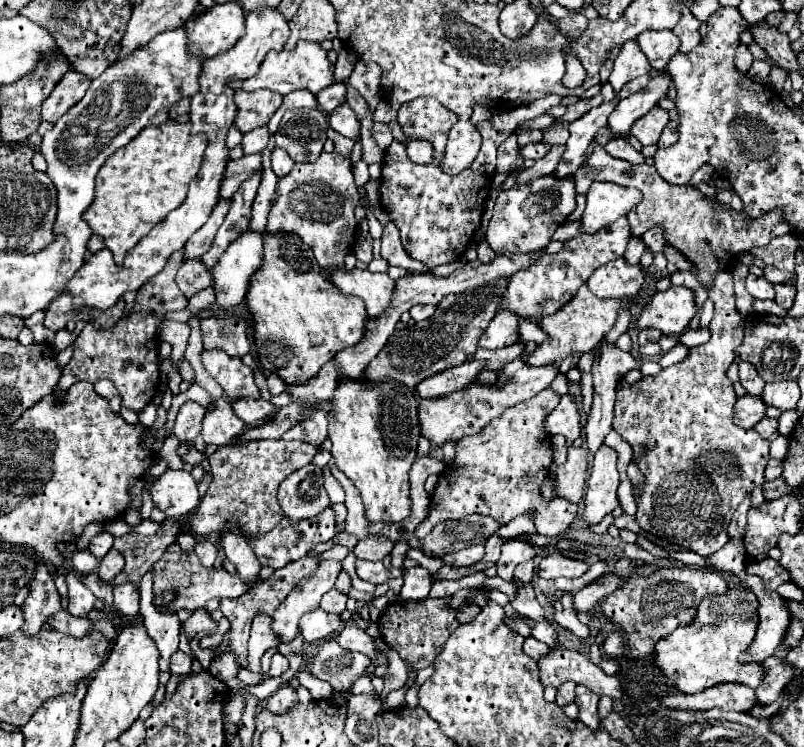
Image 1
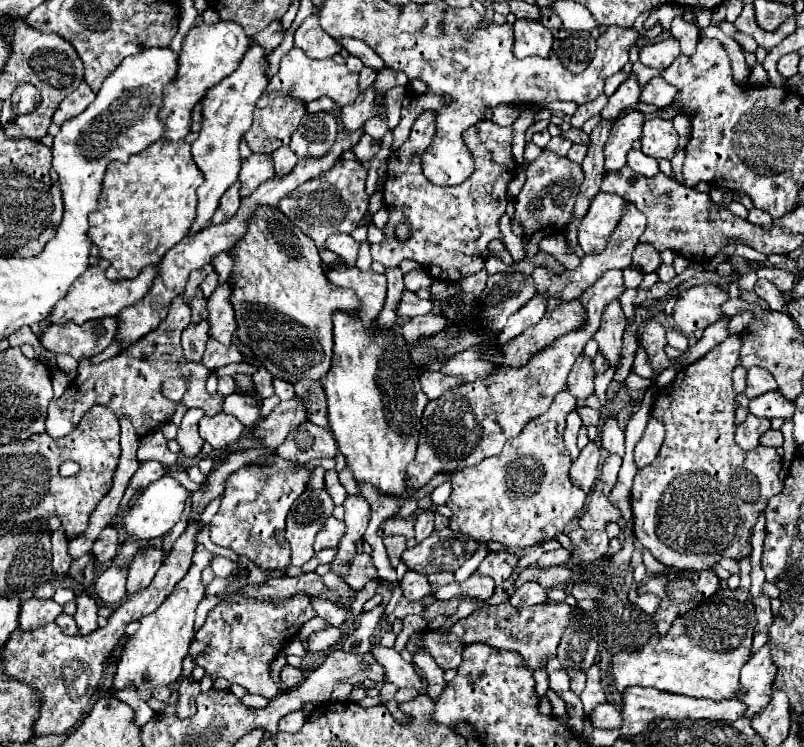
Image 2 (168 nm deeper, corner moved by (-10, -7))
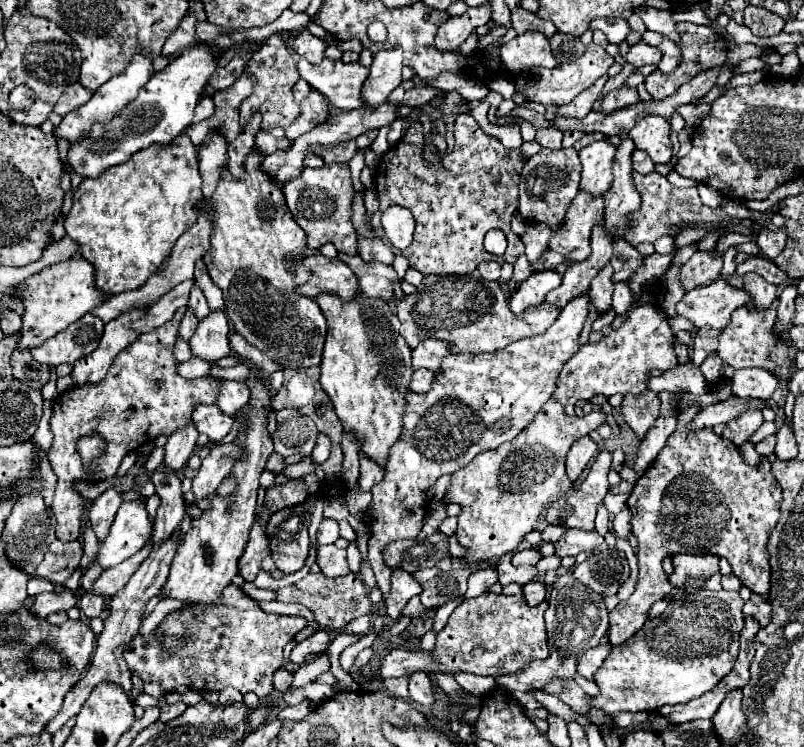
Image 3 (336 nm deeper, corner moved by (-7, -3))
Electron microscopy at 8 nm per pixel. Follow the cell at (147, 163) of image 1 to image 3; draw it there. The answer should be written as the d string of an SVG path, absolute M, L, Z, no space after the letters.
M187 134L177 136L165 146L153 146L137 152L129 164L109 168L97 180L83 180L75 194L73 206L65 216L65 232L79 246L79 254L93 264L95 268L95 288L105 296L115 296L125 290L141 288L147 278L161 266L169 248L175 240L197 222L195 204L199 198L199 166L197 166L197 148L191 144Z

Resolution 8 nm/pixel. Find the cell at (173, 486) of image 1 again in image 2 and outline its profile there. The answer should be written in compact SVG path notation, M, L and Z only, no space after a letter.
M162 476L160 480L152 482L148 488L144 488L144 492L136 500L136 504L124 514L122 526L128 532L128 536L132 536L136 540L158 538L162 534L166 534L180 520L188 496L190 496L190 492L178 480L174 480L172 476Z

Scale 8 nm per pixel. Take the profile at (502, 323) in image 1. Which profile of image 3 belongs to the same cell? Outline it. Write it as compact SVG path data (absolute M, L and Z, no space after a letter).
M557 270L553 272L535 272L531 274L525 282L521 282L521 286L513 292L513 296L509 298L509 308L513 314L525 310L527 306L537 306L543 304L545 294L553 288L557 288L561 284L561 274Z

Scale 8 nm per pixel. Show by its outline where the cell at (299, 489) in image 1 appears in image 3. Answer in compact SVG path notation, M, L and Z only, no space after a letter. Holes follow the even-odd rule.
M293 506L293 508L275 512L267 522L267 538L269 538L271 556L277 570L281 570L283 574L293 574L305 566L307 552L309 552L309 534L307 534L309 520L311 516L303 506ZM293 516L299 520L299 528L295 536L289 536L281 530L281 526L285 520Z

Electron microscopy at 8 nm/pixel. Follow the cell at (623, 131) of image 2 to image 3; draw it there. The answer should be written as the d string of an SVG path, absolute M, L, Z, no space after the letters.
M607 140L591 142L579 152L579 160L583 166L579 190L589 192L591 196L603 196L609 190L609 184L613 182L613 174L609 172L609 168L615 152L615 146Z

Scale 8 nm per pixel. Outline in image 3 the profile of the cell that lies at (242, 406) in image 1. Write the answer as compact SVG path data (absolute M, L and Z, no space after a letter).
M223 382L217 394L217 406L223 410L223 414L233 416L239 408L243 408L249 402L249 390L241 382Z

